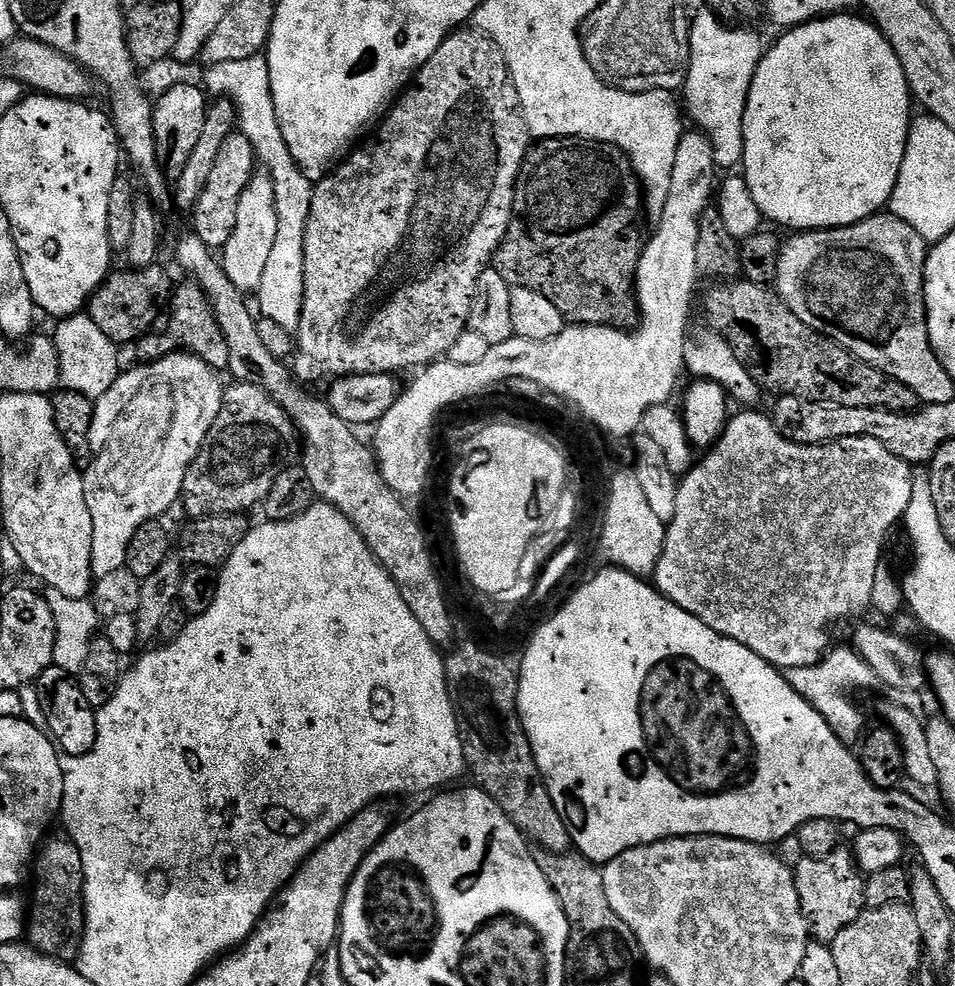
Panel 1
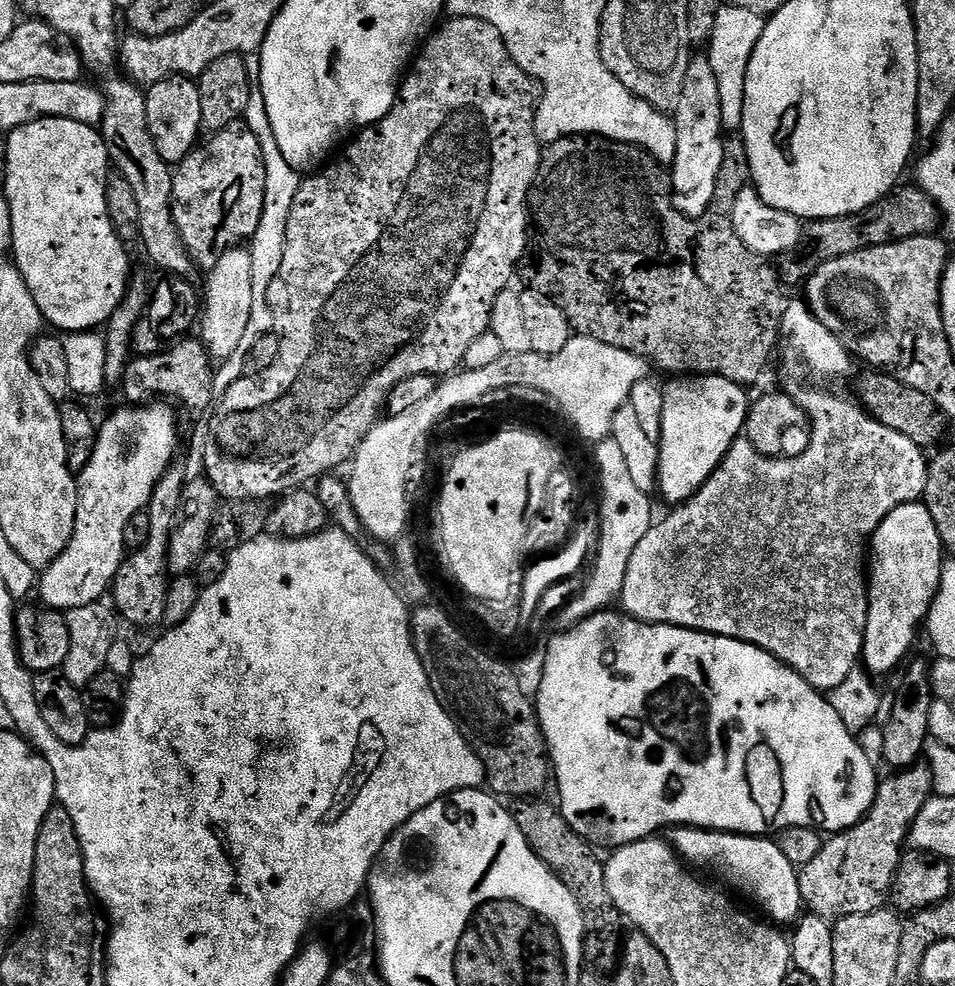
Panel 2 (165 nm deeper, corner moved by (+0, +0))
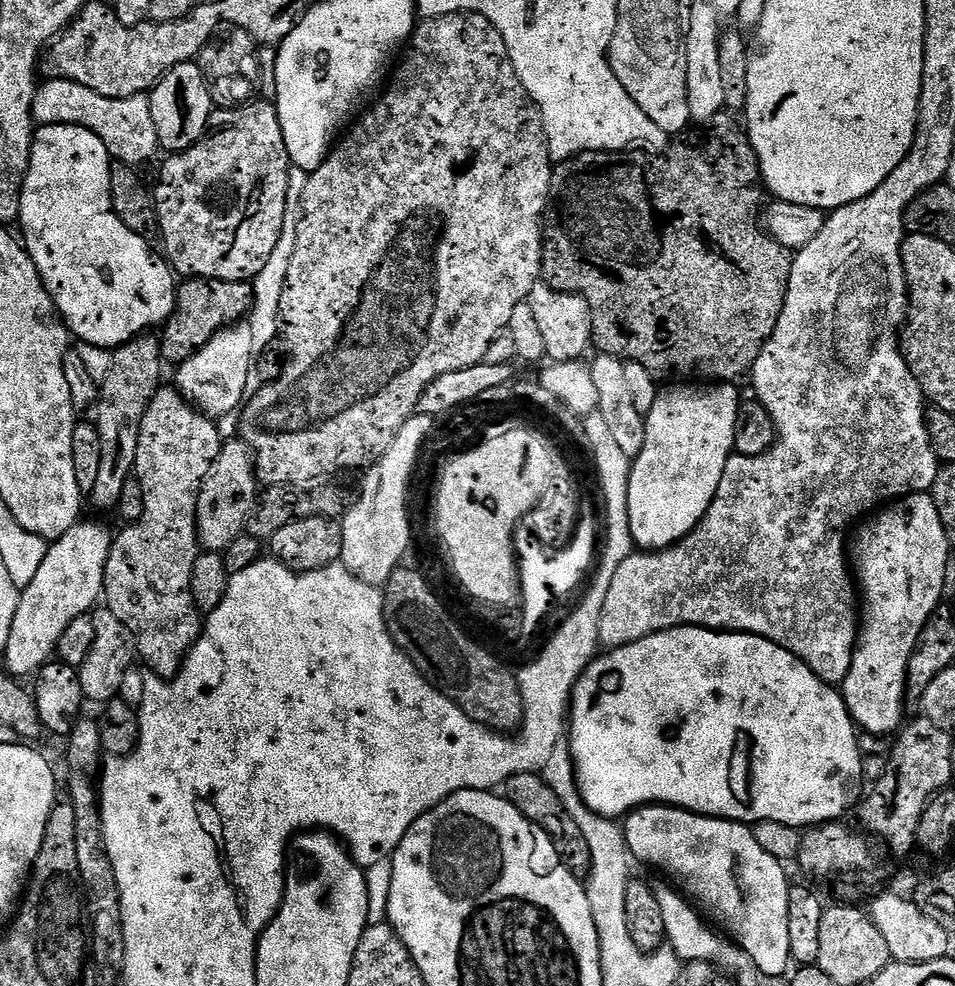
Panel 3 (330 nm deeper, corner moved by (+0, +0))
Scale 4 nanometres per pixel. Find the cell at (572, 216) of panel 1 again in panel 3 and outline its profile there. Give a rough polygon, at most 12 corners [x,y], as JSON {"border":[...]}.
{"border":[[728,110],[553,167],[540,275],[592,344],[740,382],[794,256]]}

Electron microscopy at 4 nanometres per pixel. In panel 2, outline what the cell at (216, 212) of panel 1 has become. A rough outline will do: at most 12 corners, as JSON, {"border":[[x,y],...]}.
{"border":[[248,123],[197,143],[172,217],[204,270],[262,222],[266,162]]}

